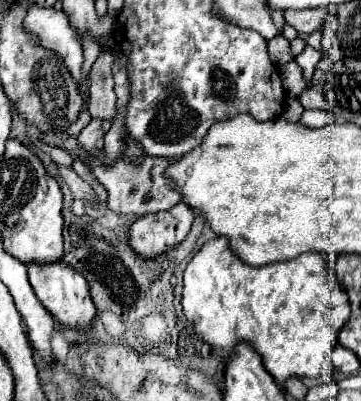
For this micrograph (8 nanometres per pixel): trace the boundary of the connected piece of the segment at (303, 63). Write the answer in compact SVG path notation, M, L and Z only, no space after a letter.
M309 45L295 57L297 65L299 65L303 71L315 71L315 65L319 63L319 59L321 59L321 53L315 51L315 49L309 47Z

